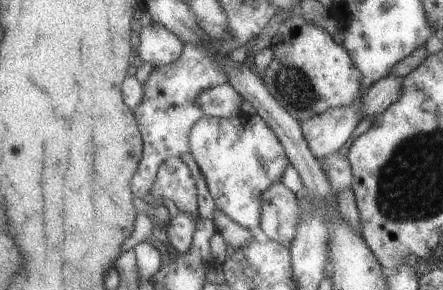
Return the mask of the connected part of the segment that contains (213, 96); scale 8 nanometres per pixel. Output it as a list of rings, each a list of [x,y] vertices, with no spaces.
[[[230,83],[209,88],[197,98],[200,108],[209,117],[235,117],[243,114],[244,97]]]

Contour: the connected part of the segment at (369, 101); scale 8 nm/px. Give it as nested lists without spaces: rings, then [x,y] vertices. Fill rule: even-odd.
[[[393,74],[379,80],[367,96],[363,98],[363,114],[377,118],[387,108],[391,107],[403,94],[403,82],[405,77],[393,76]]]

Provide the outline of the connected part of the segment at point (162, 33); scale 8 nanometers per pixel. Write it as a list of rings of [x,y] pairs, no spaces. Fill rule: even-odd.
[[[144,18],[136,53],[142,62],[153,67],[175,63],[183,55],[186,43],[167,26]]]

